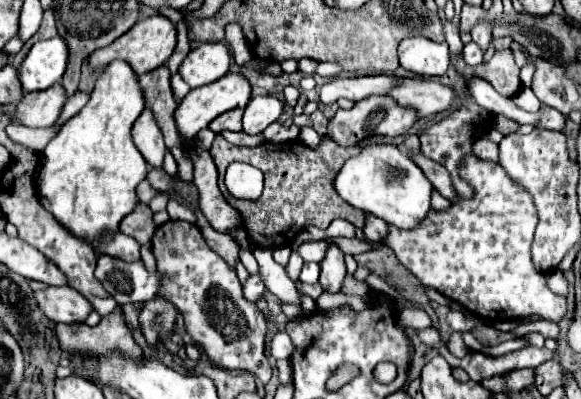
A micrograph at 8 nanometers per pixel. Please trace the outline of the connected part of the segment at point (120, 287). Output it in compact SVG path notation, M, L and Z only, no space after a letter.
M100 254L96 272L98 282L118 304L140 304L152 300L160 290L160 274L146 270L144 262L126 264L124 260Z

